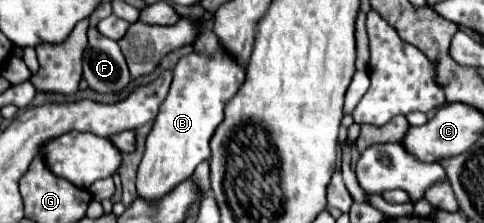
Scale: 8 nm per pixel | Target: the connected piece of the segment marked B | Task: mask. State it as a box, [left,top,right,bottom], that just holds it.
[137,29,245,203]

